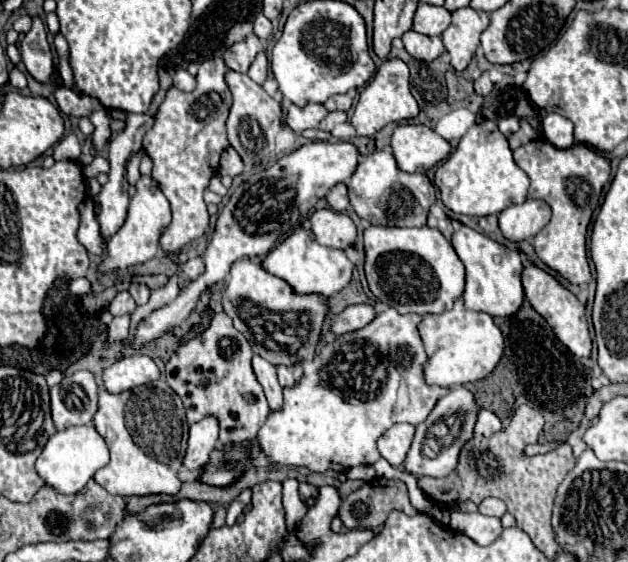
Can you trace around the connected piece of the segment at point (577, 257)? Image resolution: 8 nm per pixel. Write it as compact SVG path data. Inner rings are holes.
M536 139L536 141L530 141L530 143L522 145L522 147L518 147L514 151L514 161L530 177L528 197L530 199L542 199L552 209L550 223L532 239L536 255L550 269L554 269L558 275L562 275L568 283L572 283L572 285L588 283L590 281L590 267L588 267L588 259L586 259L586 233L588 233L588 225L590 225L590 219L594 215L594 209L600 203L602 189L610 181L610 173L612 173L610 161L604 155L600 155L598 151L594 151L592 147L588 147L588 145L576 143L570 149L558 149L558 147L550 145L544 139Z

